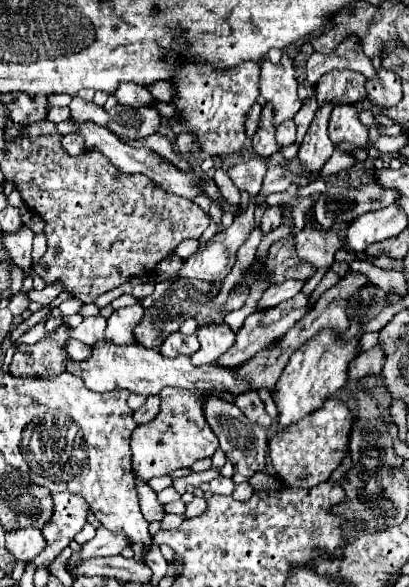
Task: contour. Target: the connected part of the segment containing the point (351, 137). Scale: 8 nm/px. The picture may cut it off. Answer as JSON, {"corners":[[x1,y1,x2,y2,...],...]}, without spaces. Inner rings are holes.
{"corners":[[360,103,360,105,336,105,334,107,330,125,328,125,328,135,334,145,340,145,340,143,350,143,356,147,366,145,368,129,358,119,360,109,370,109,370,105]]}

